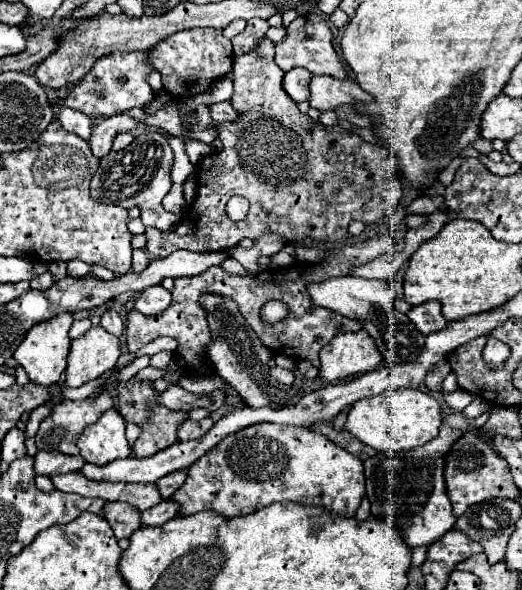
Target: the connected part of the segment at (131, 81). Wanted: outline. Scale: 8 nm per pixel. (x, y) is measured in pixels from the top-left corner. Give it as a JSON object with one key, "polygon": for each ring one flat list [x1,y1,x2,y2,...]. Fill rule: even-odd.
{"polygon":[[134,51,134,53,112,53,106,57,100,57,92,71,74,87,70,89,68,97,62,101,52,103,54,115,60,111,60,107,78,109,90,117,112,117,118,115,130,107,144,107,152,101,152,87,146,83,146,75,154,67,148,61,146,51]]}

